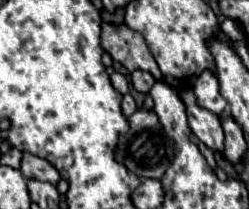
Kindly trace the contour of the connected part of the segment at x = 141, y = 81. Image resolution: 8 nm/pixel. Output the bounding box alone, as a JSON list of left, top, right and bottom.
[132,70,156,94]

